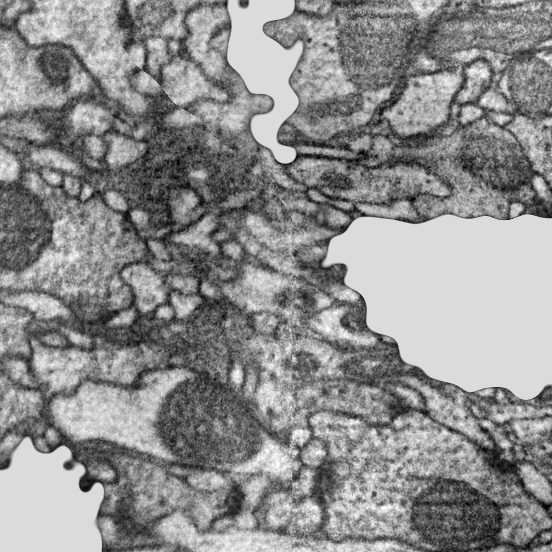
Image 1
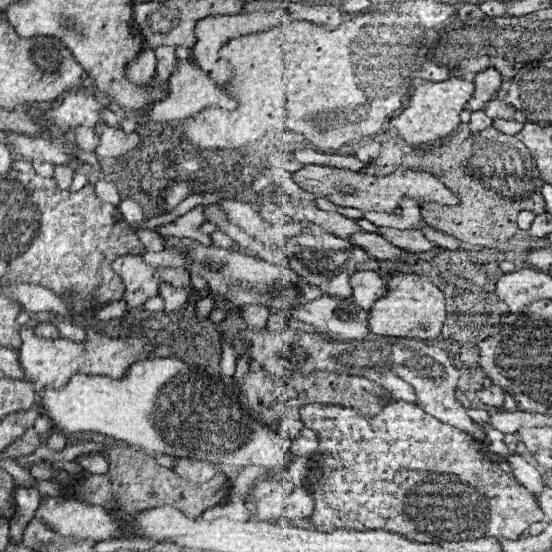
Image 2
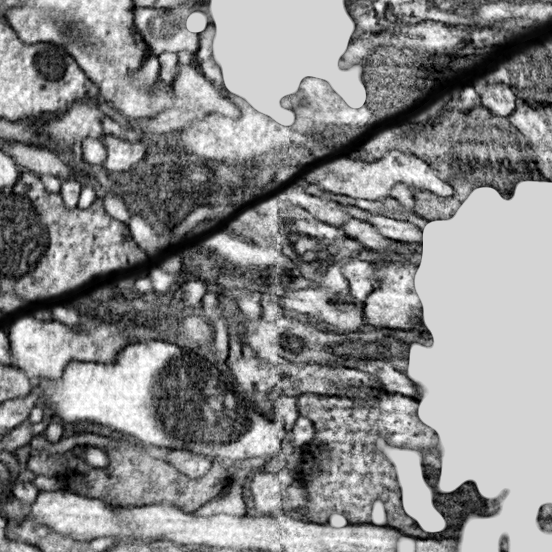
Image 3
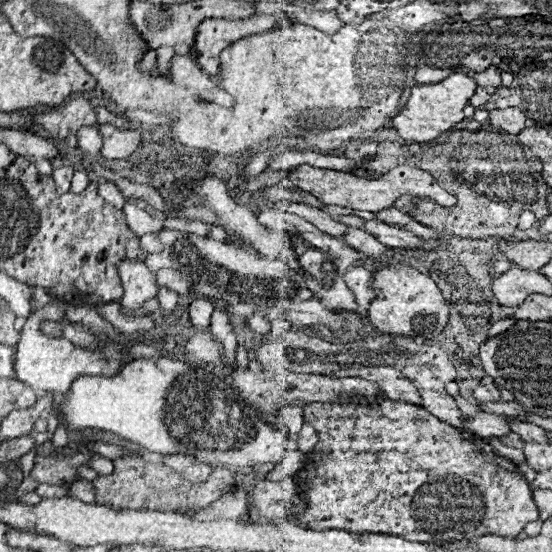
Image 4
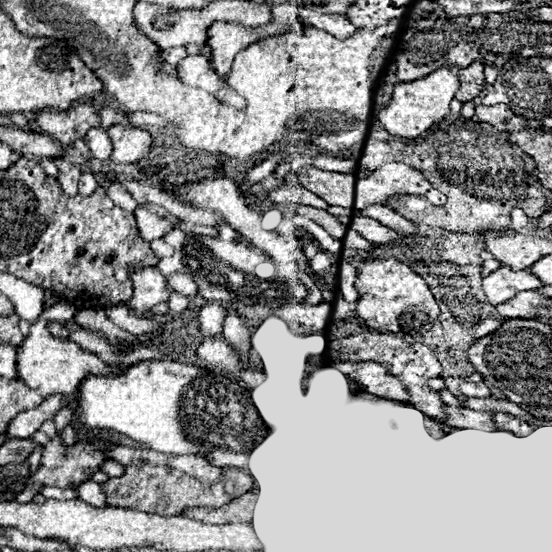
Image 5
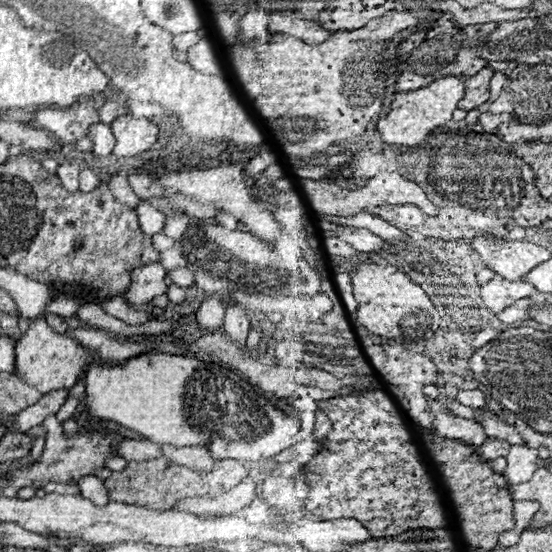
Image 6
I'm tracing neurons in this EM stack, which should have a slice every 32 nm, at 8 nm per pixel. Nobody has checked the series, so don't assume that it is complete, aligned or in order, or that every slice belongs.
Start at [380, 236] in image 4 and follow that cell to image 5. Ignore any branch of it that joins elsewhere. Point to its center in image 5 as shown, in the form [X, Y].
[376, 233]

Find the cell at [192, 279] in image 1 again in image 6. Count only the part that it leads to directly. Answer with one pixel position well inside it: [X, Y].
[183, 277]

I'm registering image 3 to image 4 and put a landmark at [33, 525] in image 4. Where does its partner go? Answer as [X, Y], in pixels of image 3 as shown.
[30, 519]

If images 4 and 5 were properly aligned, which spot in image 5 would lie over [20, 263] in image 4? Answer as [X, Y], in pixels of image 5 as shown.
[27, 265]

